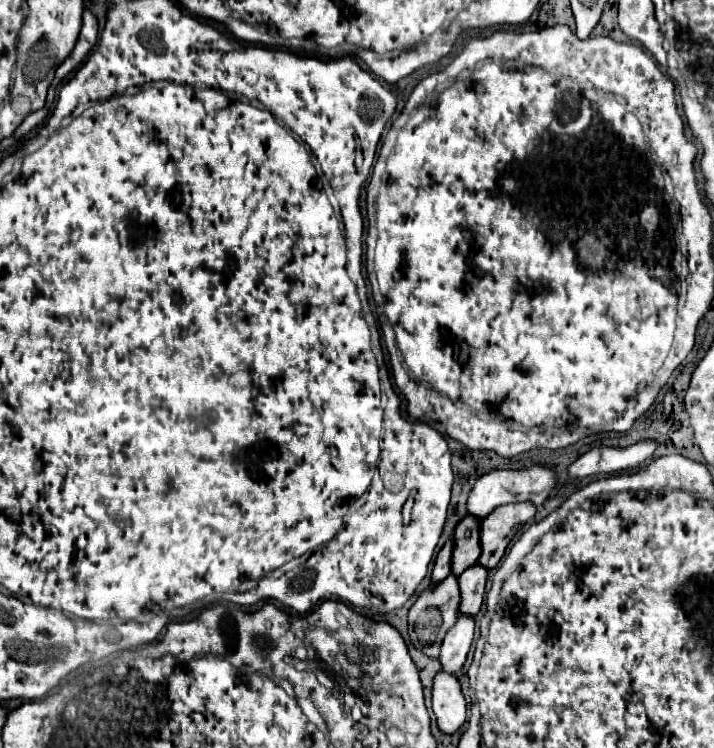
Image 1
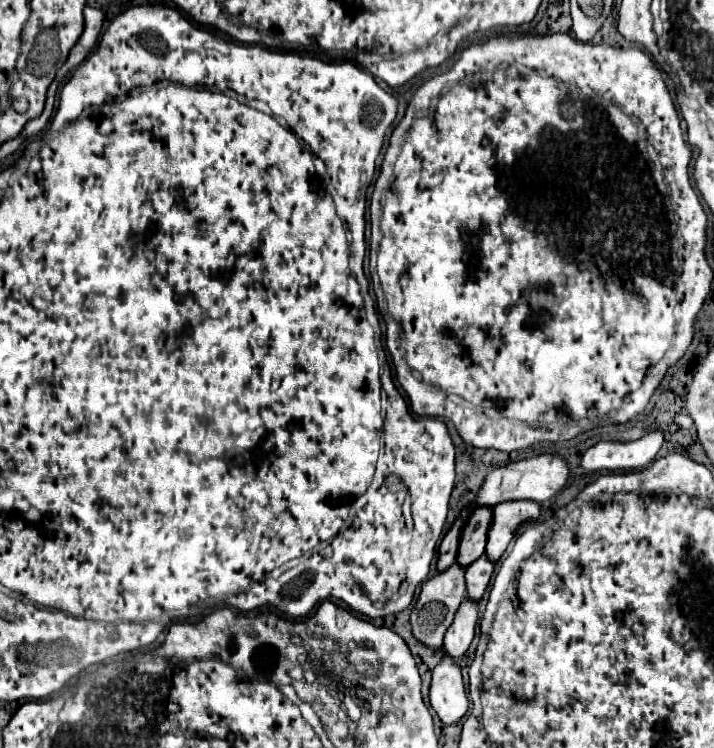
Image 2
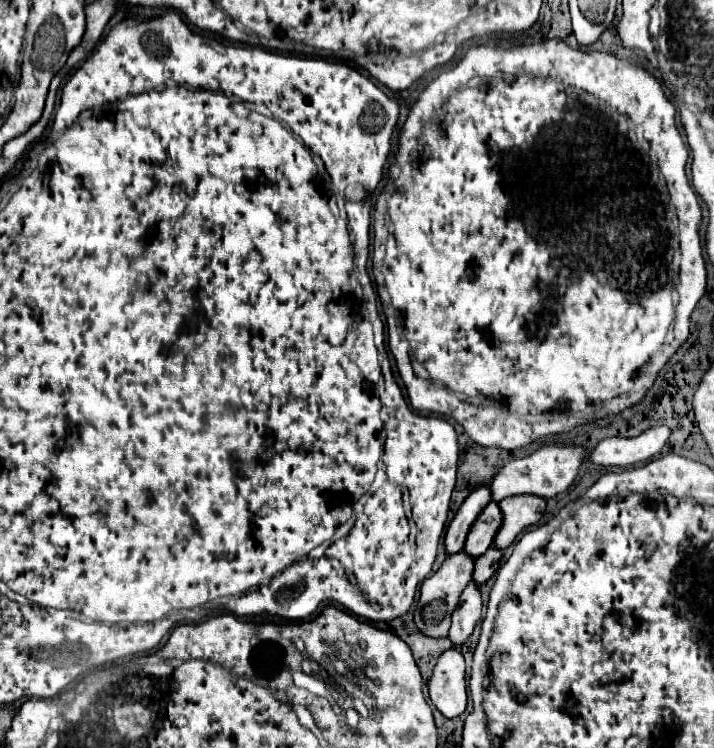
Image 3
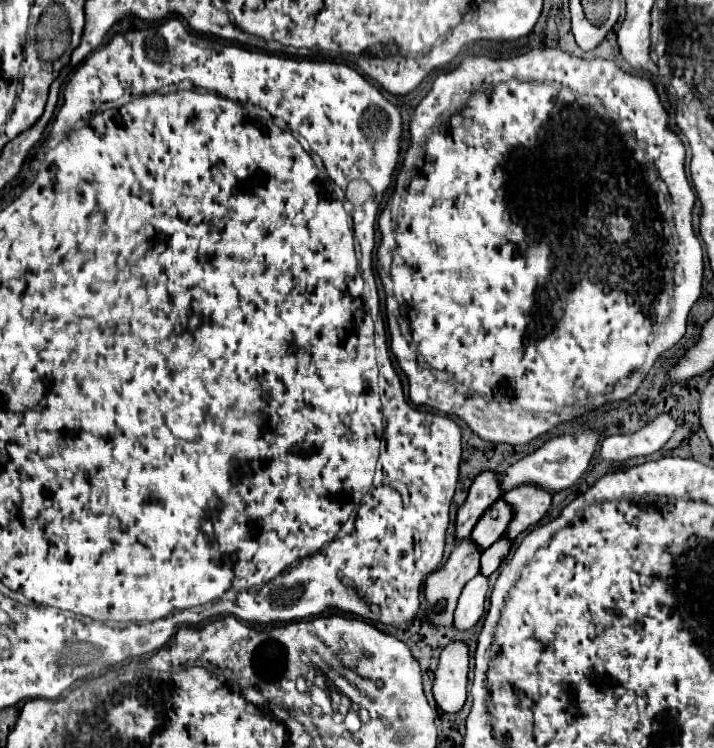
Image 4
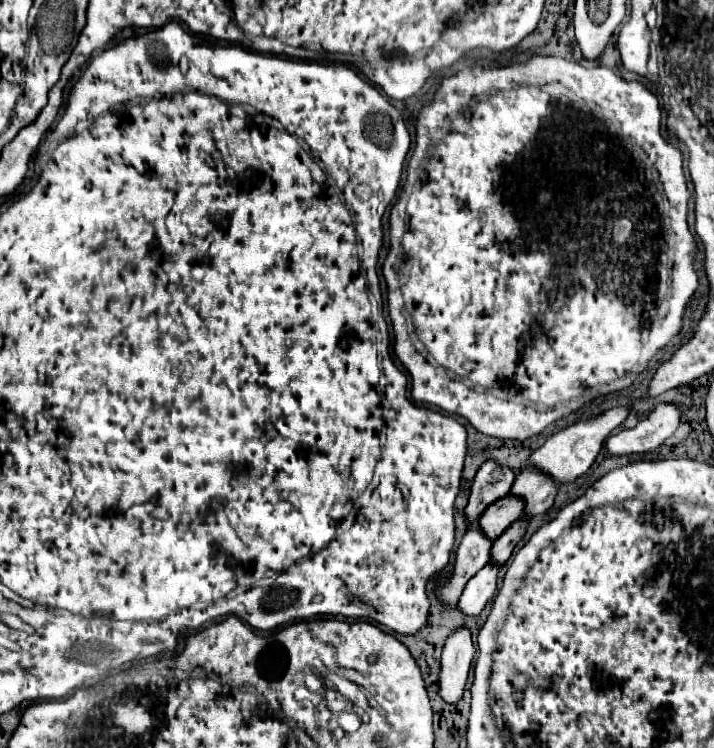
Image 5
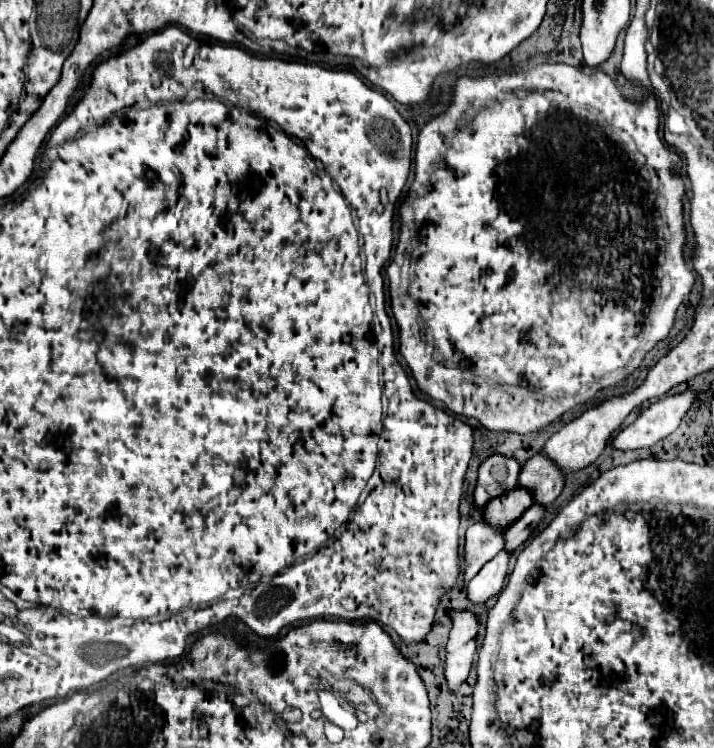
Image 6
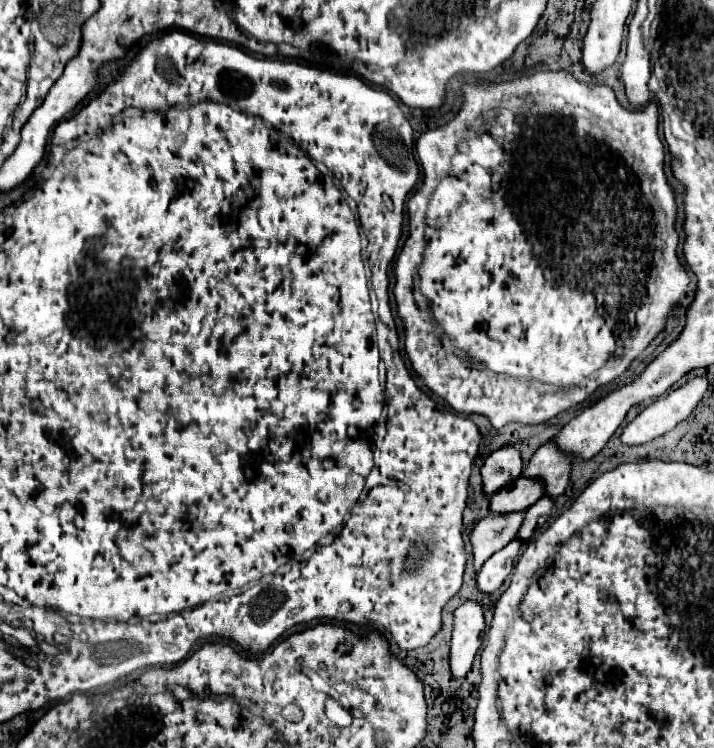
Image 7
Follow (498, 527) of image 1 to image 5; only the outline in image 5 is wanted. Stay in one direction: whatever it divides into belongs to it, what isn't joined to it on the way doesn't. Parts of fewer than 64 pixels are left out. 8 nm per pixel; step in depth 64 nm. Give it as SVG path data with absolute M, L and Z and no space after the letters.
M536 468L522 470L510 488L510 496L524 500L522 516L526 520L544 514L554 504L556 492L558 492L558 484L552 478L538 472Z

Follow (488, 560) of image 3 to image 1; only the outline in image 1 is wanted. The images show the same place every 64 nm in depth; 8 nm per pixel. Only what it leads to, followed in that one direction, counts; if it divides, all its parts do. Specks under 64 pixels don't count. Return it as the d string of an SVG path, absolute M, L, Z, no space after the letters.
M480 564L470 566L466 572L462 572L460 578L460 608L458 614L468 614L476 616L482 600L484 600L484 586L486 586L486 576L488 570L482 568Z

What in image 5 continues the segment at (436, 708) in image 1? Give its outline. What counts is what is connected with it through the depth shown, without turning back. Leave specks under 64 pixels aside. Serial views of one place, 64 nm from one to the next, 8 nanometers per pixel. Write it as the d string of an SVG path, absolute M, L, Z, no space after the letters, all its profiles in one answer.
M460 628L446 640L446 646L442 652L438 694L440 698L444 698L446 704L460 702L466 688L472 658L474 658L474 646L470 638L470 630Z

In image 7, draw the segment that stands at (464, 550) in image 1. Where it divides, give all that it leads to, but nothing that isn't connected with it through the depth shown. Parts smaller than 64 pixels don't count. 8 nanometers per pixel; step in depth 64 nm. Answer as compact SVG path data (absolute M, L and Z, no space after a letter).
M520 476L516 482L508 484L490 498L490 514L522 512L542 496L544 496L544 484L540 484L540 480Z

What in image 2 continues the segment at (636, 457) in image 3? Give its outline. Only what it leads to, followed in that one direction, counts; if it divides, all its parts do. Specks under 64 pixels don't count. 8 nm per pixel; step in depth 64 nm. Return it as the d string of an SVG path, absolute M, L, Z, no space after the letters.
M660 430L648 432L646 436L634 442L598 442L596 446L584 452L580 468L586 472L644 468L654 460L662 442L664 434Z

